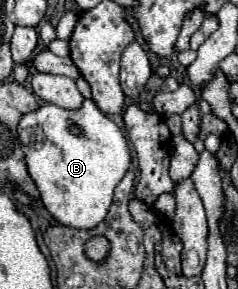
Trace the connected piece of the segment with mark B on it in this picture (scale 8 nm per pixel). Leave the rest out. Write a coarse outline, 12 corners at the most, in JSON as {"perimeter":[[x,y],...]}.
{"perimeter":[[90,99],[20,119],[50,215],[96,227],[130,169],[124,133]]}

